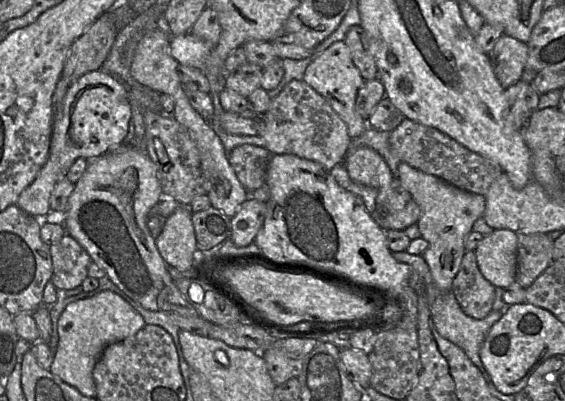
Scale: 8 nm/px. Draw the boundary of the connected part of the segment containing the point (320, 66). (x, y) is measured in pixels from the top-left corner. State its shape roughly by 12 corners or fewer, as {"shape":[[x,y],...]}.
{"shape":[[344,41],[312,61],[303,81],[328,101],[351,139],[368,126],[356,111],[365,80]]}

